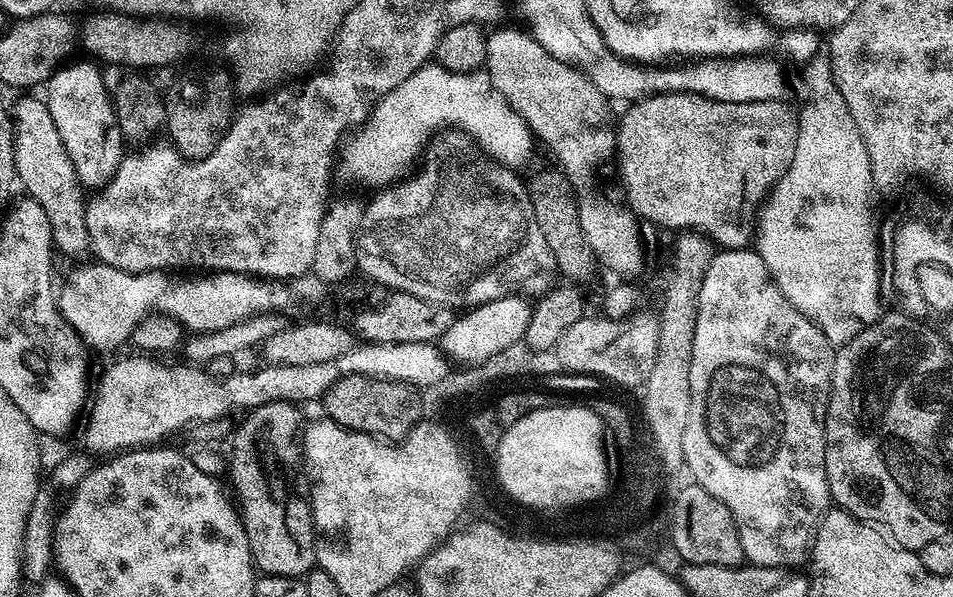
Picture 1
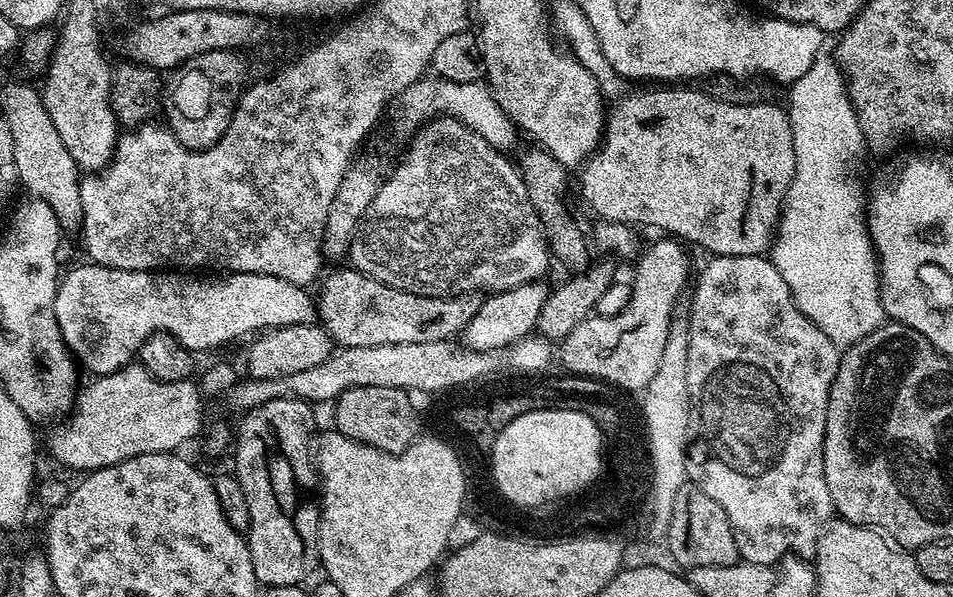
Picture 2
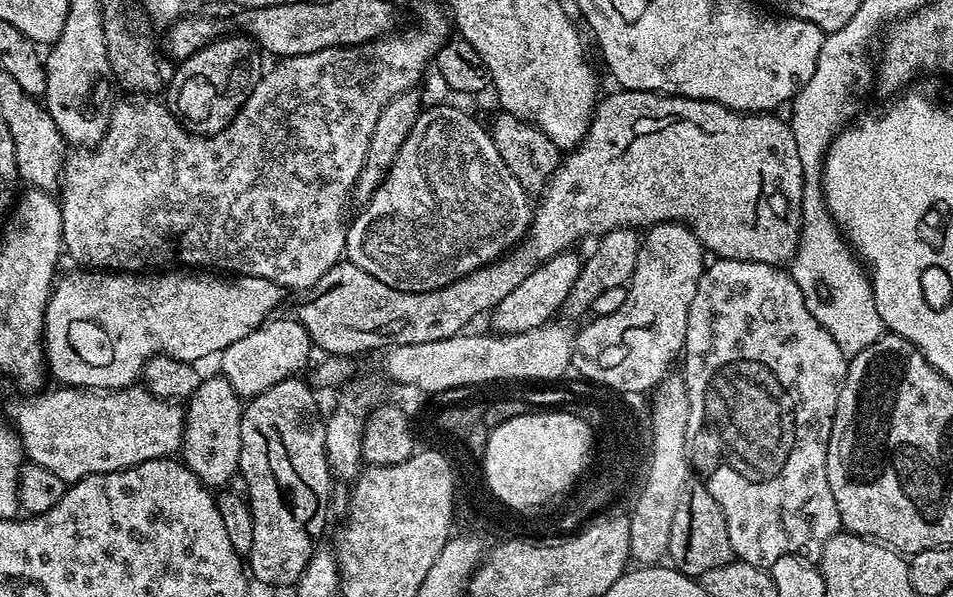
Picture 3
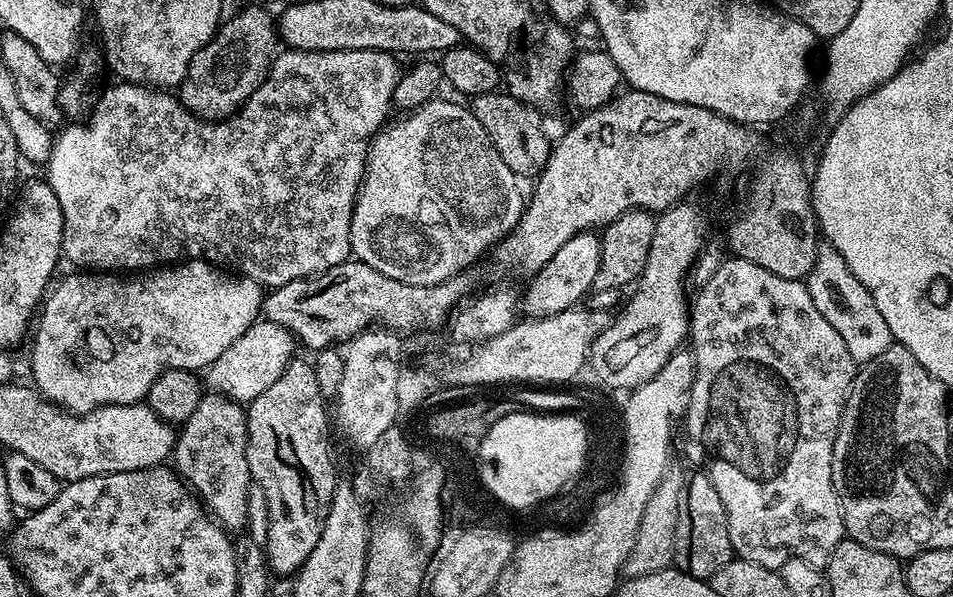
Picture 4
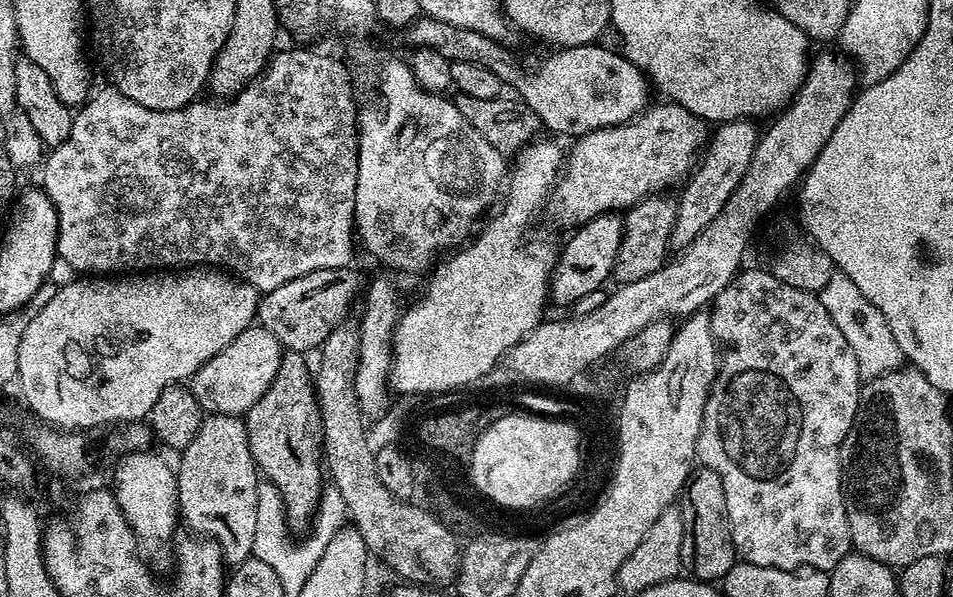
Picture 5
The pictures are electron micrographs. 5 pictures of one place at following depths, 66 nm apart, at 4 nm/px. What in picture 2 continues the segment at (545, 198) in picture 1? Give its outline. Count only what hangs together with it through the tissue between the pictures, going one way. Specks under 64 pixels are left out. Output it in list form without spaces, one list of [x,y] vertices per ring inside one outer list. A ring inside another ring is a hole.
[[[531,146],[518,159],[518,168],[524,178],[526,194],[530,194],[530,202],[544,227],[544,239],[548,241],[548,251],[553,261],[560,260],[565,273],[582,274],[590,263],[588,257],[588,240],[580,229],[578,221],[572,217],[568,204],[564,199],[568,196],[569,169],[564,167],[558,158],[554,158],[545,148]]]

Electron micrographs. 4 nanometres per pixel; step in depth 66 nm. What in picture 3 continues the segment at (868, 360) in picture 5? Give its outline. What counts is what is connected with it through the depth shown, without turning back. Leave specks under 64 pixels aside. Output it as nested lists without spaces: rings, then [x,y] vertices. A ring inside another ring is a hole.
[[[820,124],[818,130],[814,130],[812,142],[804,142],[804,150],[798,150],[804,171],[804,227],[800,234],[800,248],[796,251],[795,260],[791,261],[790,271],[802,290],[802,298],[806,298],[806,310],[810,310],[810,314],[814,314],[814,318],[830,330],[834,342],[838,342],[844,355],[851,358],[873,344],[885,327],[878,314],[878,306],[872,303],[869,273],[860,257],[852,251],[852,245],[845,240],[836,219],[828,213],[824,201],[824,156],[836,135],[845,127]]]

